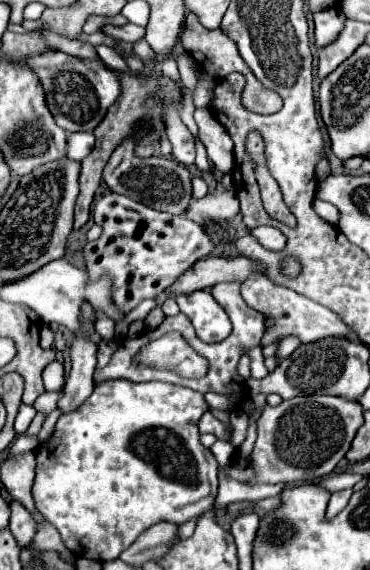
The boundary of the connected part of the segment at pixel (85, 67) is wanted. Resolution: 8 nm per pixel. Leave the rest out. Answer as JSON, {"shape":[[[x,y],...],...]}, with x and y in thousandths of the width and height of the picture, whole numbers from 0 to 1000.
{"shape":[[[132,91],[84,102],[84,116],[122,154],[127,182],[149,214],[181,232],[246,232],[322,168],[322,137],[268,109],[219,105],[170,91]]]}

